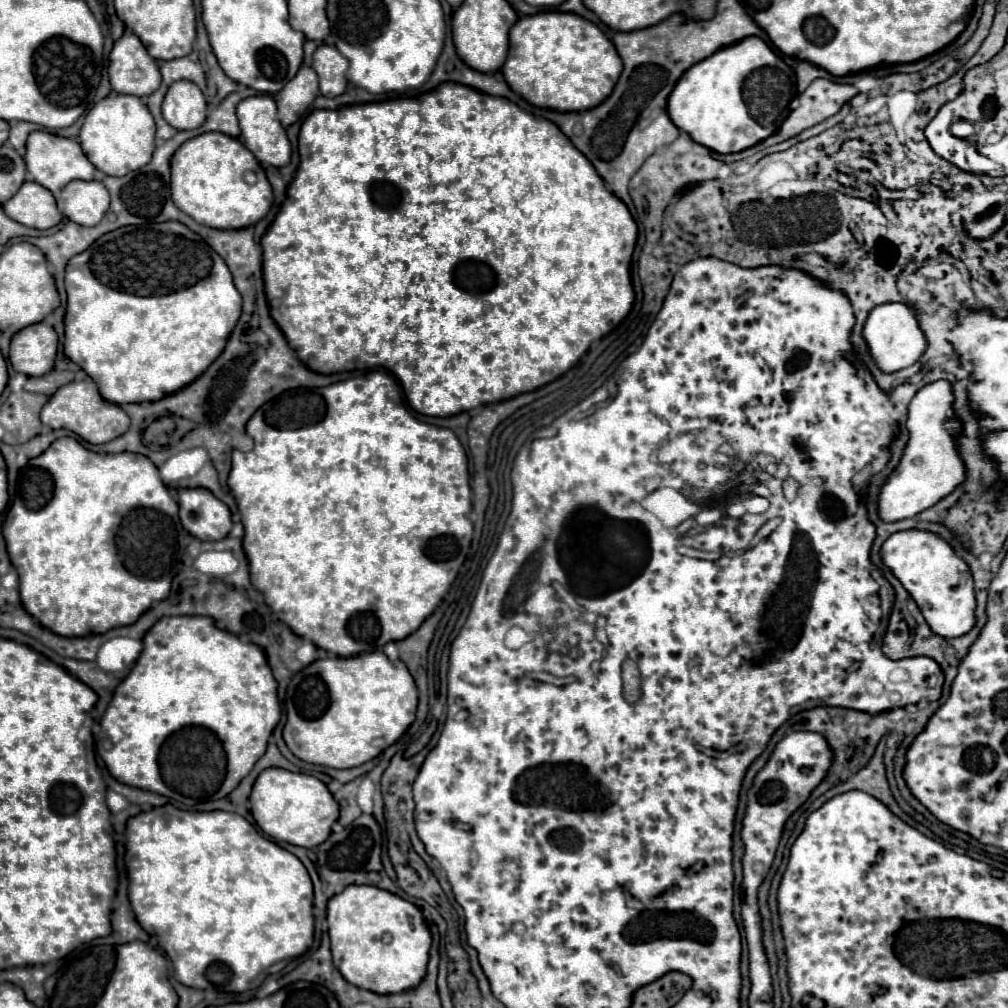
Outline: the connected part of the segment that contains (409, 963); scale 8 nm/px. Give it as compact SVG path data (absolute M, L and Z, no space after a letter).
M369 885L347 887L329 899L327 923L333 963L351 985L387 995L413 987L425 975L431 933L413 903Z

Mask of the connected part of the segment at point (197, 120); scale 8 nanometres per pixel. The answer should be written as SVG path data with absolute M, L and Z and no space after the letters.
M175 81L163 99L163 119L177 131L201 127L205 121L205 97L191 81Z

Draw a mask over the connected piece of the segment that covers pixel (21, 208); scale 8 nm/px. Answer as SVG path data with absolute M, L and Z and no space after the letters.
M23 183L21 189L3 205L3 211L17 223L33 229L49 229L61 221L55 197L39 183Z

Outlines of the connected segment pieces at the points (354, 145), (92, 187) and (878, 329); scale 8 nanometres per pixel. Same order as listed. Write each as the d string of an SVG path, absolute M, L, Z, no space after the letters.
M443 83L437 89L415 95L415 97L401 97L401 99L379 101L379 103L347 105L347 107L339 107L333 111L331 109L319 109L319 111L313 111L301 125L299 157L301 157L301 163L299 163L299 169L295 173L295 179L291 181L291 185L287 189L287 199L283 201L281 211L277 213L273 225L269 227L269 231L261 239L263 281L265 281L265 293L269 295L267 303L269 303L271 319L283 331L289 345L297 351L297 357L301 359L301 363L315 373L327 375L327 373L341 373L341 371L385 369L387 373L391 373L401 383L409 405L417 413L431 415L431 417L451 417L451 415L457 415L461 411L473 409L473 407L483 405L483 403L495 403L495 401L511 399L511 397L521 395L521 393L535 391L535 389L563 376L582 361L581 358L589 351L593 343L598 342L623 322L629 309L631 309L631 305L633 305L633 301L635 301L631 276L633 258L631 257L633 257L633 249L635 249L635 241L637 241L637 225L635 225L629 209L625 207L625 203L621 199L617 199L611 191L605 189L603 179L597 175L597 171L593 171L593 165L585 159L585 155L581 155L581 151L577 151L573 147L573 143L567 139L567 135L553 121L543 119L543 117L535 117L535 115L519 109L509 99L485 95L481 91L475 91L475 89L459 85L459 83Z
M71 181L61 191L61 213L85 227L97 225L109 209L109 191L99 181Z
M885 303L875 307L867 317L867 323L863 327L863 337L869 343L869 351L875 363L889 373L913 365L927 349L927 339L919 325L917 311L907 303Z

